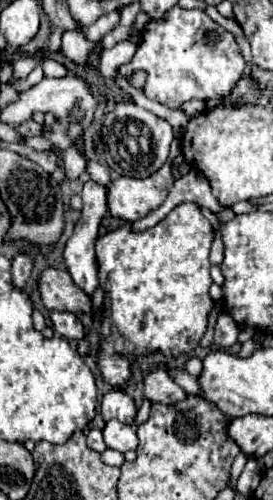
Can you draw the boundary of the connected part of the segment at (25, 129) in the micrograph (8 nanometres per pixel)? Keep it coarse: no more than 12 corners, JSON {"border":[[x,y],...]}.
{"border":[[33,119],[17,130],[24,137],[42,134],[43,126]]}

